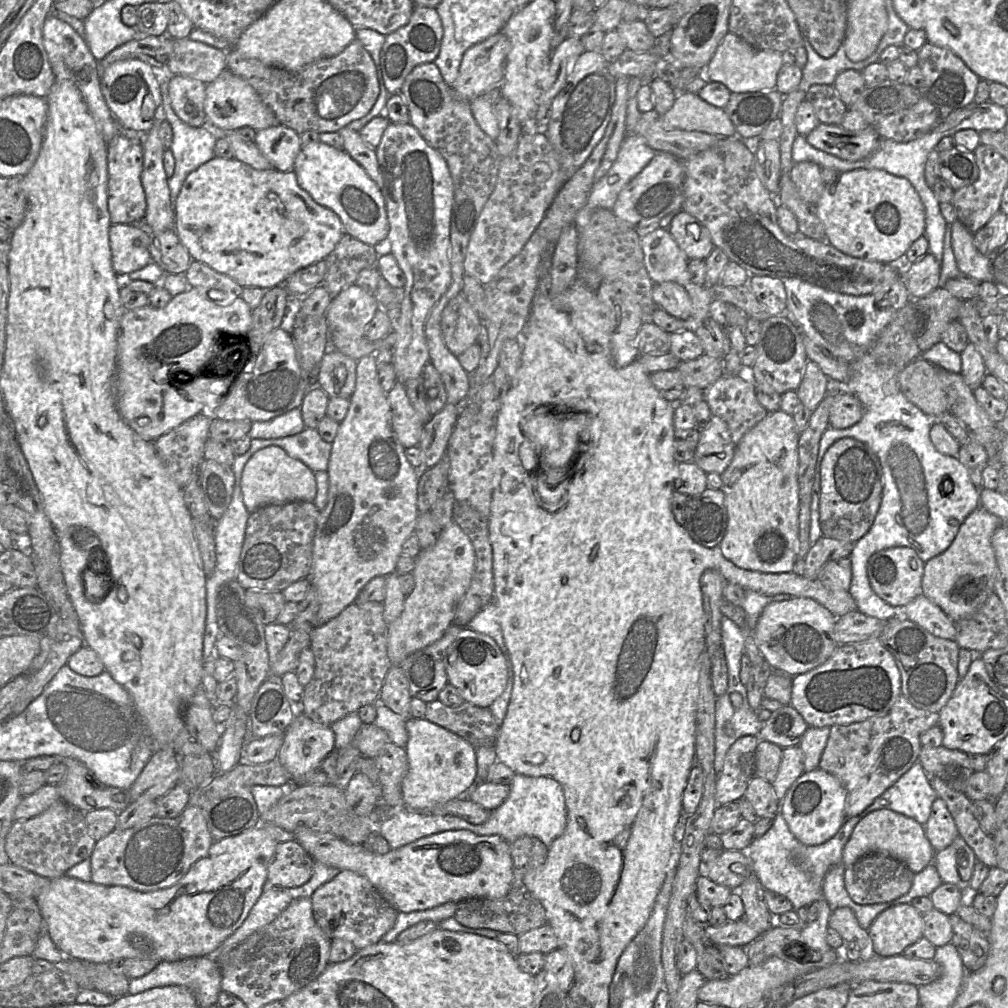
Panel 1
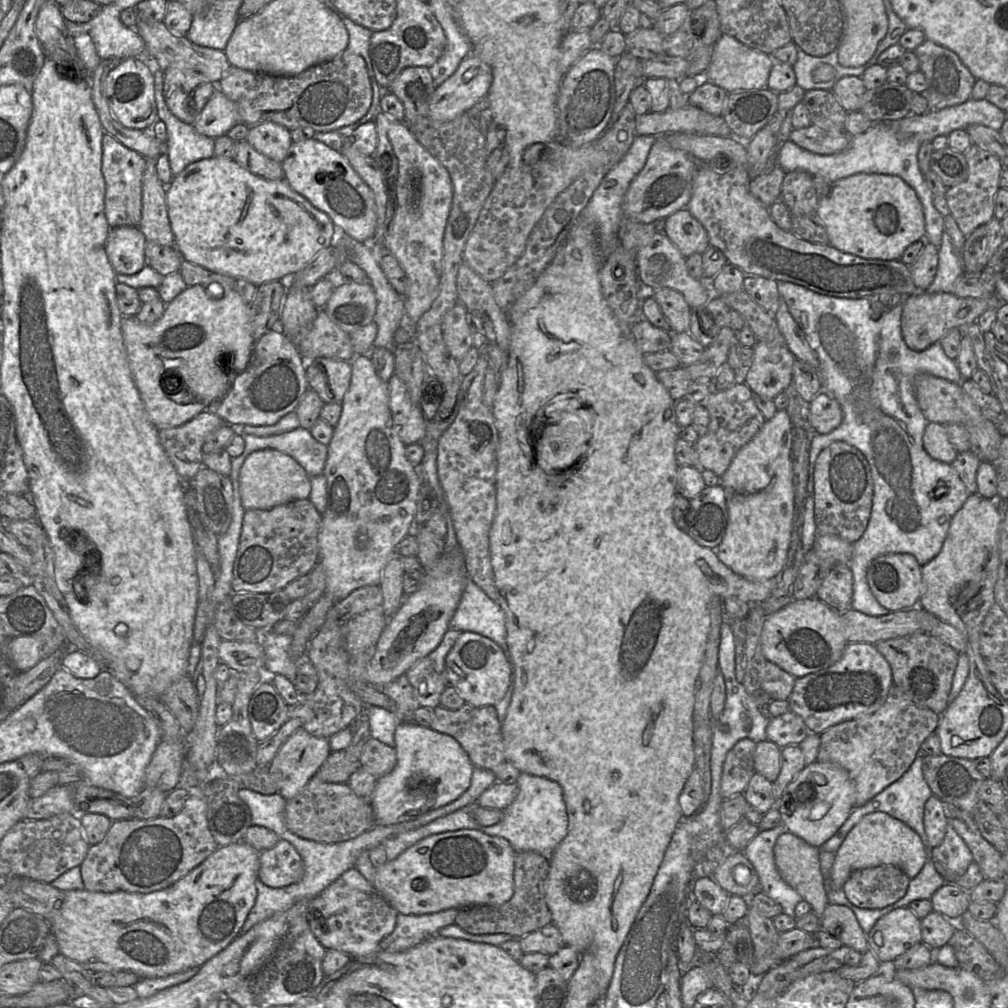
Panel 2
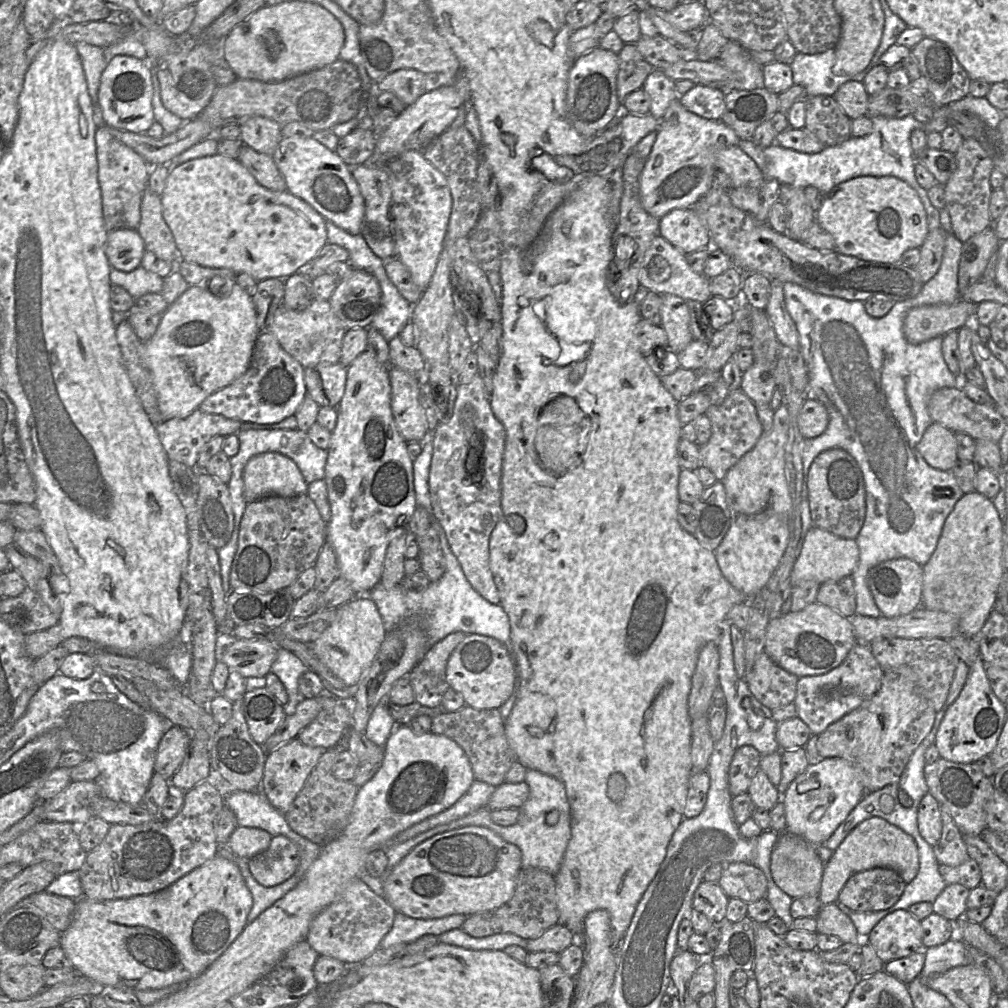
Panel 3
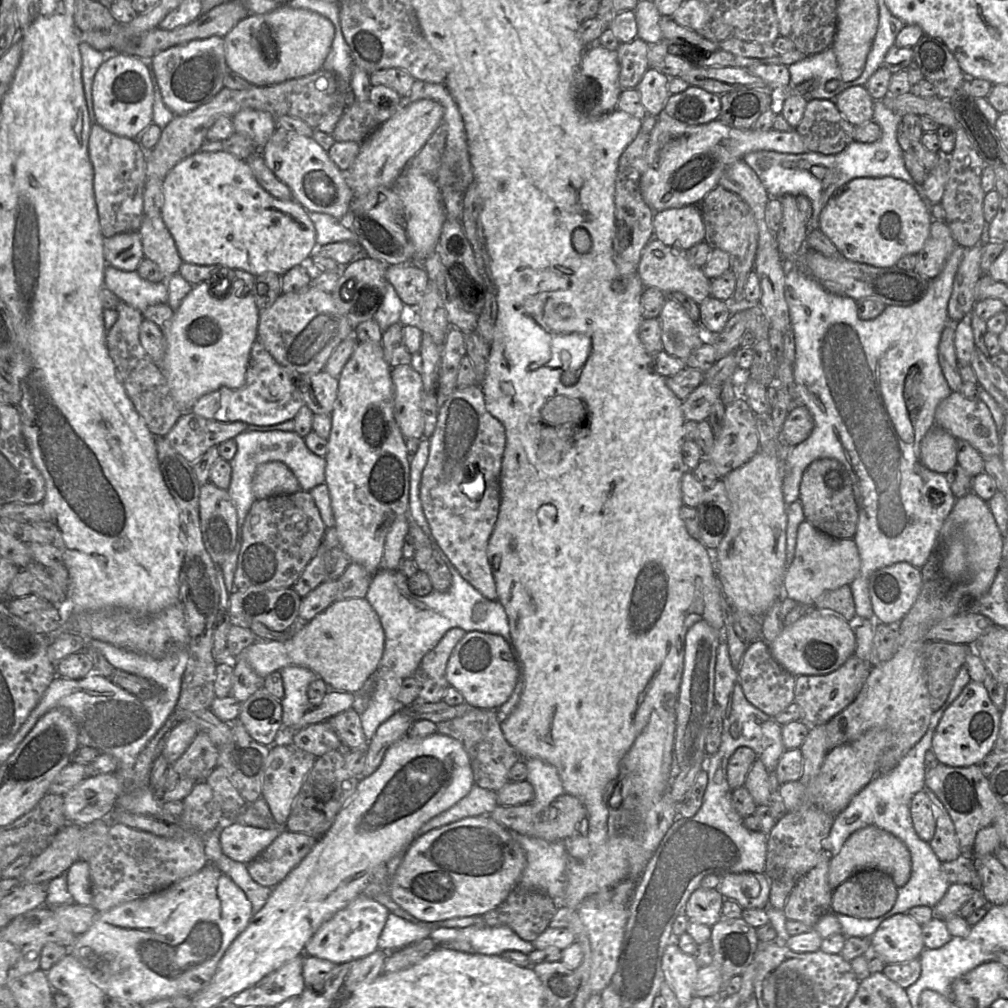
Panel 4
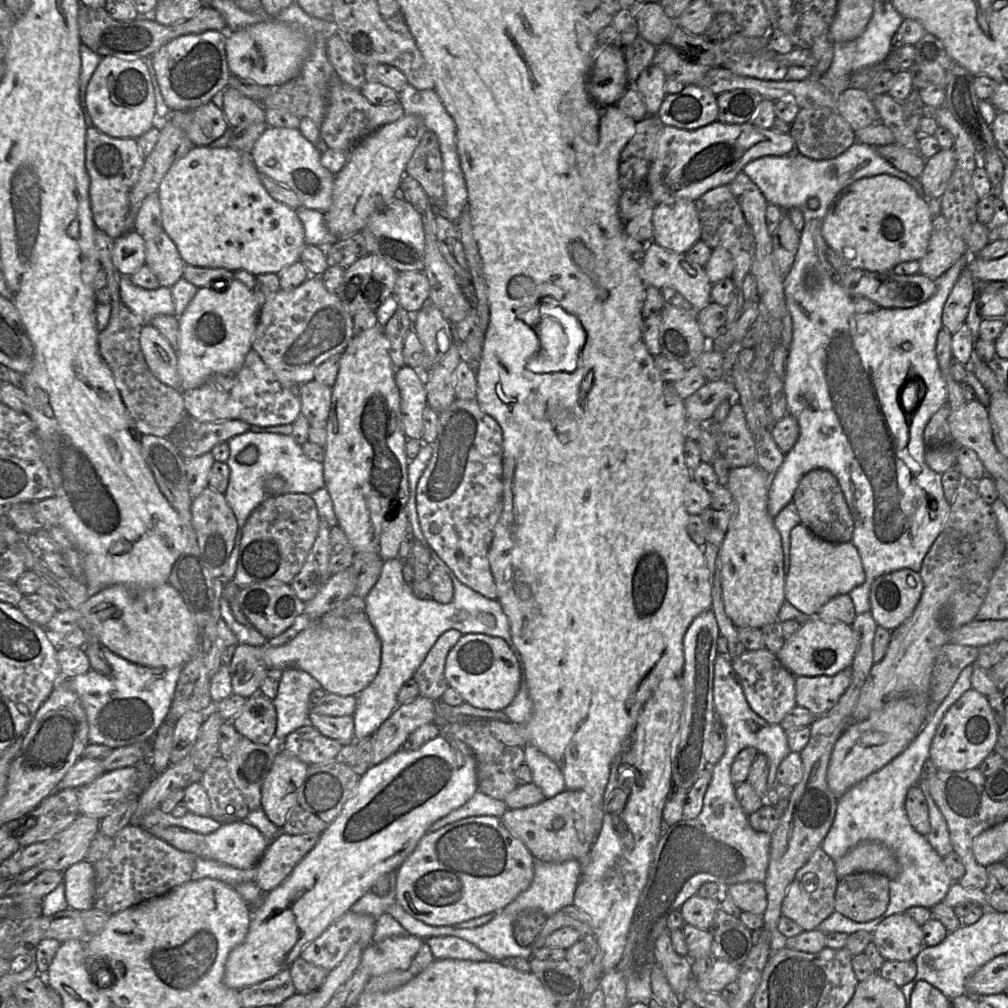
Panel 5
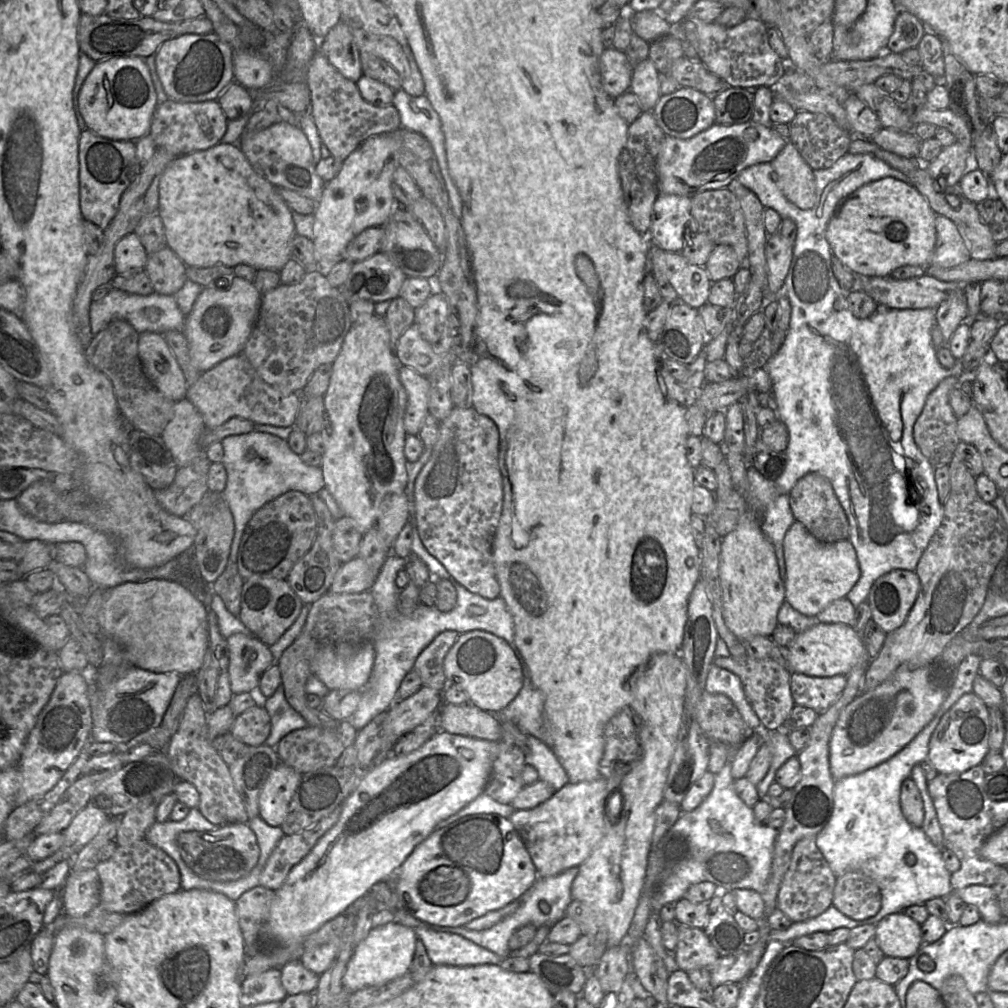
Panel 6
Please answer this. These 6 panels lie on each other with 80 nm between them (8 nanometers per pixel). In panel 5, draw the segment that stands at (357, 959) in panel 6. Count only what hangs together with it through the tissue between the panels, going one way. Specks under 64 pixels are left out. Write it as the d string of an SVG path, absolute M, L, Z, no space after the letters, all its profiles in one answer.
M409 934L388 937L380 942L371 942L363 950L360 969L371 977L395 970L406 970L418 953L423 939Z

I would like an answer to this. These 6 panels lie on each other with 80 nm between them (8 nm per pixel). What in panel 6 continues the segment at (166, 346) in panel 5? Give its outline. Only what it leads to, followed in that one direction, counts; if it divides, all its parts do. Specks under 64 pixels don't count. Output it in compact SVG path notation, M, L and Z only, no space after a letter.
M139 333L138 354L146 377L164 396L174 402L186 398L184 374L162 334Z

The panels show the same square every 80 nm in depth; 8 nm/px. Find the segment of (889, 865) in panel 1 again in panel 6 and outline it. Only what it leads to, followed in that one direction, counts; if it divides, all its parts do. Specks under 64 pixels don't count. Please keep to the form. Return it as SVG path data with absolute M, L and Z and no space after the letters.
M849 872L837 878L832 905L854 920L874 917L881 909L882 896L873 879Z

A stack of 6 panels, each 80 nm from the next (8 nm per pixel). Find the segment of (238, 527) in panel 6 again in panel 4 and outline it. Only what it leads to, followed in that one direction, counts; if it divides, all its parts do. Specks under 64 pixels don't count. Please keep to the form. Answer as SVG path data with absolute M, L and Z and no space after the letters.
M246 430L238 434L234 440L237 445L237 450L233 459L229 461L231 465L231 480L227 491L237 512L237 533L234 548L221 565L226 589L230 594L235 590L233 580L241 549L243 524L250 508L256 501L252 492L252 481L257 467L271 461L284 463L297 478L301 491L306 492L325 483L326 468L325 457L318 456L311 452L306 446L304 438L294 431Z

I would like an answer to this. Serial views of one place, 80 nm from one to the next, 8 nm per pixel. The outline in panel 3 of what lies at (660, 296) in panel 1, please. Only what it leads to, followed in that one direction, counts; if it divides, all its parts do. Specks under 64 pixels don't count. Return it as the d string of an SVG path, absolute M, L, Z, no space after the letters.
M672 294L661 295L661 326L667 335L667 348L675 353L693 340L686 300Z

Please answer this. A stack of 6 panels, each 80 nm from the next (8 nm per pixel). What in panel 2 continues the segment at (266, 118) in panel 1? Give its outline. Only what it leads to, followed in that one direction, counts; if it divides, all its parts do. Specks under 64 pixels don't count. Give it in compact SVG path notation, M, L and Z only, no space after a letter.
M216 88L193 126L198 133L216 139L239 123L241 120L235 103Z

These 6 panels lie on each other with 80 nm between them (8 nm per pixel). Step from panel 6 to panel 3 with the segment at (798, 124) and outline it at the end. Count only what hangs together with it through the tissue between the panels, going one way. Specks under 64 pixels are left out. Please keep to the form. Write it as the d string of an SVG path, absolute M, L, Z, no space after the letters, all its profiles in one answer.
M813 96L805 100L804 129L825 147L833 147L851 137L851 119L833 96Z

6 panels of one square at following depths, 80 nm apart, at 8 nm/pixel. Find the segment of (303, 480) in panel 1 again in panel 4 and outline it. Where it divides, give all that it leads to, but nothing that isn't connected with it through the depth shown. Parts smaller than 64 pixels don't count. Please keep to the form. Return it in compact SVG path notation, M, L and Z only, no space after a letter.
M271 461L257 467L252 481L252 492L256 500L298 491L301 491L299 482L284 463Z

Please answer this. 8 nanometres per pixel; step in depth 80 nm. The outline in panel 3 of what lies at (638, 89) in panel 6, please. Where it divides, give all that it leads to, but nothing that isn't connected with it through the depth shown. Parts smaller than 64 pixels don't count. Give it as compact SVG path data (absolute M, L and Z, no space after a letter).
M652 69L645 79L642 89L650 98L649 114L659 120L663 117L670 102L678 98L675 82L662 70Z

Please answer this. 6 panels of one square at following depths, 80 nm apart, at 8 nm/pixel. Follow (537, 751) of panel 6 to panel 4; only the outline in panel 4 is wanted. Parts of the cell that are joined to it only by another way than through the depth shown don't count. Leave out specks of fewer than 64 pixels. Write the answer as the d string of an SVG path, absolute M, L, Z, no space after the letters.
M538 758L524 759L527 766L526 781L532 785L535 793L530 803L547 807L565 793L555 767Z

